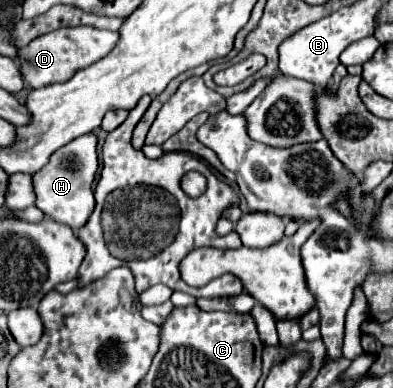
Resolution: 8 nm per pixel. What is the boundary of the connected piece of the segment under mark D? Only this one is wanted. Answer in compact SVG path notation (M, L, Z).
M65 27L57 29L51 33L45 33L37 39L33 39L27 47L23 47L17 57L19 57L19 69L25 81L27 89L37 89L45 87L49 83L61 83L73 77L77 69L83 69L101 57L105 57L113 45L117 43L117 33L115 31L101 31L93 27Z

